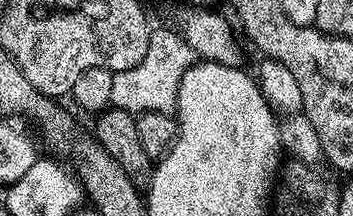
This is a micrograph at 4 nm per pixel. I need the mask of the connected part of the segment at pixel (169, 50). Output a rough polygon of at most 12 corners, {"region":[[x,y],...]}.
{"region":[[156,26],[137,67],[113,74],[111,105],[133,114],[176,110],[196,55]]}

